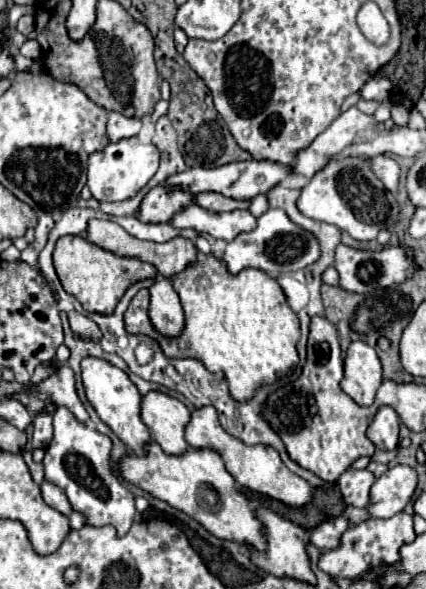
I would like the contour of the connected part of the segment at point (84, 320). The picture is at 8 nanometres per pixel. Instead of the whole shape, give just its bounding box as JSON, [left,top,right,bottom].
[67,311,101,341]

